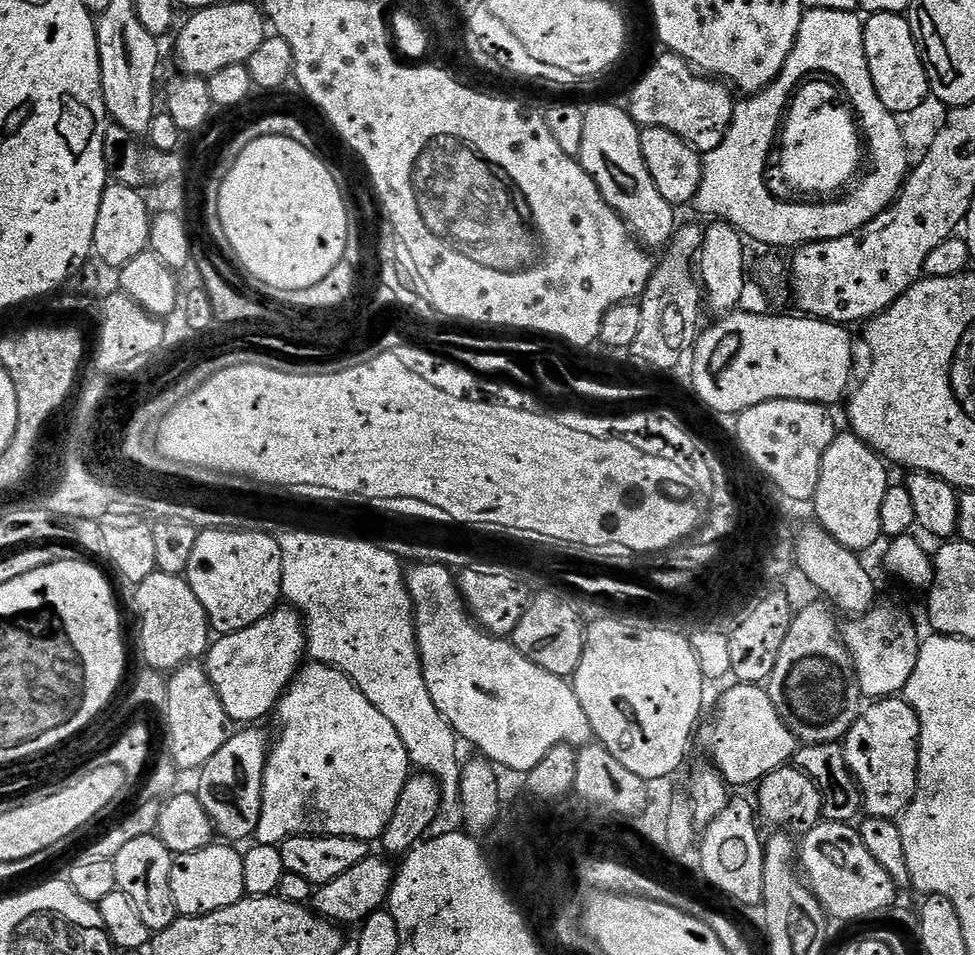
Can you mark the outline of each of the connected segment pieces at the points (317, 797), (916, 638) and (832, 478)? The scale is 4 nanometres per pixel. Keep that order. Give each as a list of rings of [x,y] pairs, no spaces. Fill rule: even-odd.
[[[315,662],[305,663],[297,671],[292,683],[288,685],[274,709],[274,720],[281,724],[280,737],[277,740],[275,737],[268,753],[268,761],[264,764],[262,810],[254,833],[255,843],[279,846],[291,836],[349,836],[365,842],[379,841],[388,828],[390,818],[394,814],[394,806],[398,806],[402,786],[406,786],[410,775],[408,751],[406,746],[402,746],[402,738],[398,738],[398,730],[394,730],[393,724],[375,706],[370,706],[370,698],[366,698],[366,694],[362,694],[362,690],[358,690],[358,686],[354,686],[354,682],[346,674],[342,674],[337,668],[331,668],[328,664]]]
[[[877,602],[863,616],[847,622],[849,624],[842,628],[842,639],[856,671],[861,697],[892,698],[903,693],[906,682],[910,682],[910,674],[914,674],[914,666],[920,664],[918,654],[922,635],[911,614],[903,612],[896,604]]]
[[[850,430],[837,431],[834,442],[830,442],[830,446],[826,446],[826,454],[822,454],[822,466],[818,470],[818,490],[814,497],[815,523],[828,532],[830,538],[854,553],[864,554],[867,548],[874,547],[882,540],[882,498],[886,498],[886,490],[890,487],[888,471],[890,468],[884,457],[879,456],[866,442],[862,442],[862,438]]]

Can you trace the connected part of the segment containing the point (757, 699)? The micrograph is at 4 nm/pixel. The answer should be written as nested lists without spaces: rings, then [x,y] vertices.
[[[733,683],[733,688],[728,688],[720,696],[720,705],[716,708],[716,717],[703,725],[698,740],[704,743],[704,748],[709,752],[711,763],[724,776],[729,785],[752,784],[759,785],[761,778],[774,770],[785,767],[795,757],[798,741],[796,735],[788,729],[788,724],[774,710],[774,702],[770,698],[767,687],[759,684]]]

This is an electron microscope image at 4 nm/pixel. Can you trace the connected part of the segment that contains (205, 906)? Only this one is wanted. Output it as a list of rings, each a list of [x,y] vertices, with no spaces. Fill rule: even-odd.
[[[213,842],[202,850],[176,856],[170,870],[170,894],[180,916],[205,916],[244,899],[241,849],[228,842]],[[220,843],[220,844],[219,844]]]

